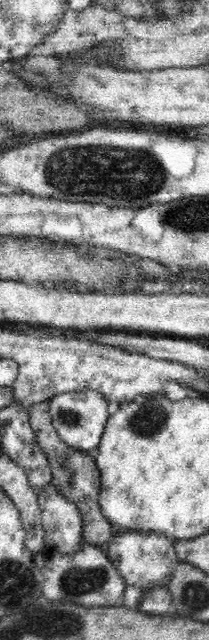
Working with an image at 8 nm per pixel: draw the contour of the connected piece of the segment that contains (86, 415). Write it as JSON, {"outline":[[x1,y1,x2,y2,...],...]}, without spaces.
{"outline":[[73,392,56,395,47,402,49,421,57,430,59,439,76,451,95,453,108,419,105,398,99,392]]}

